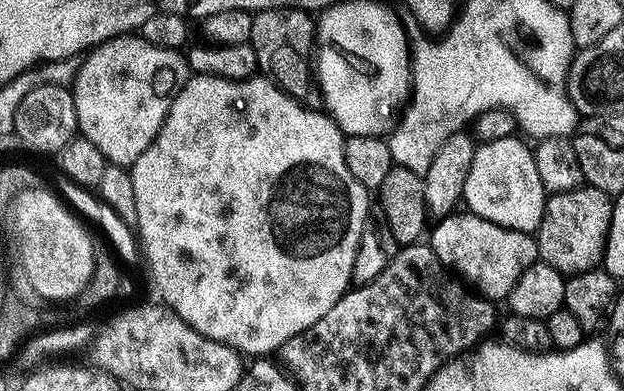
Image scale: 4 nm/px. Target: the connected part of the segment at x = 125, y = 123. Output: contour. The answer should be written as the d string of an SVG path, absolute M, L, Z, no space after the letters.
M128 33L118 35L92 47L83 58L83 65L73 84L77 121L79 122L78 134L82 138L93 141L97 149L107 158L108 163L117 163L120 167L130 168L131 164L149 149L149 145L157 137L177 93L187 84L189 68L186 58L179 51L157 49L157 45L149 45L138 34Z

